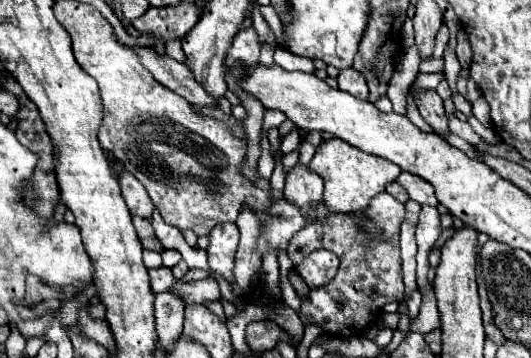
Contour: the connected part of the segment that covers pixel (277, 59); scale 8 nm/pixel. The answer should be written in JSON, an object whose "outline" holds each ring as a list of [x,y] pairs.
{"outline":[[[278,47],[274,51],[274,63],[278,63],[282,69],[286,71],[306,71],[306,73],[312,73],[314,71],[314,63],[310,59],[304,59],[304,57],[298,57],[298,55],[292,55],[290,51],[286,51],[284,47]]]}

